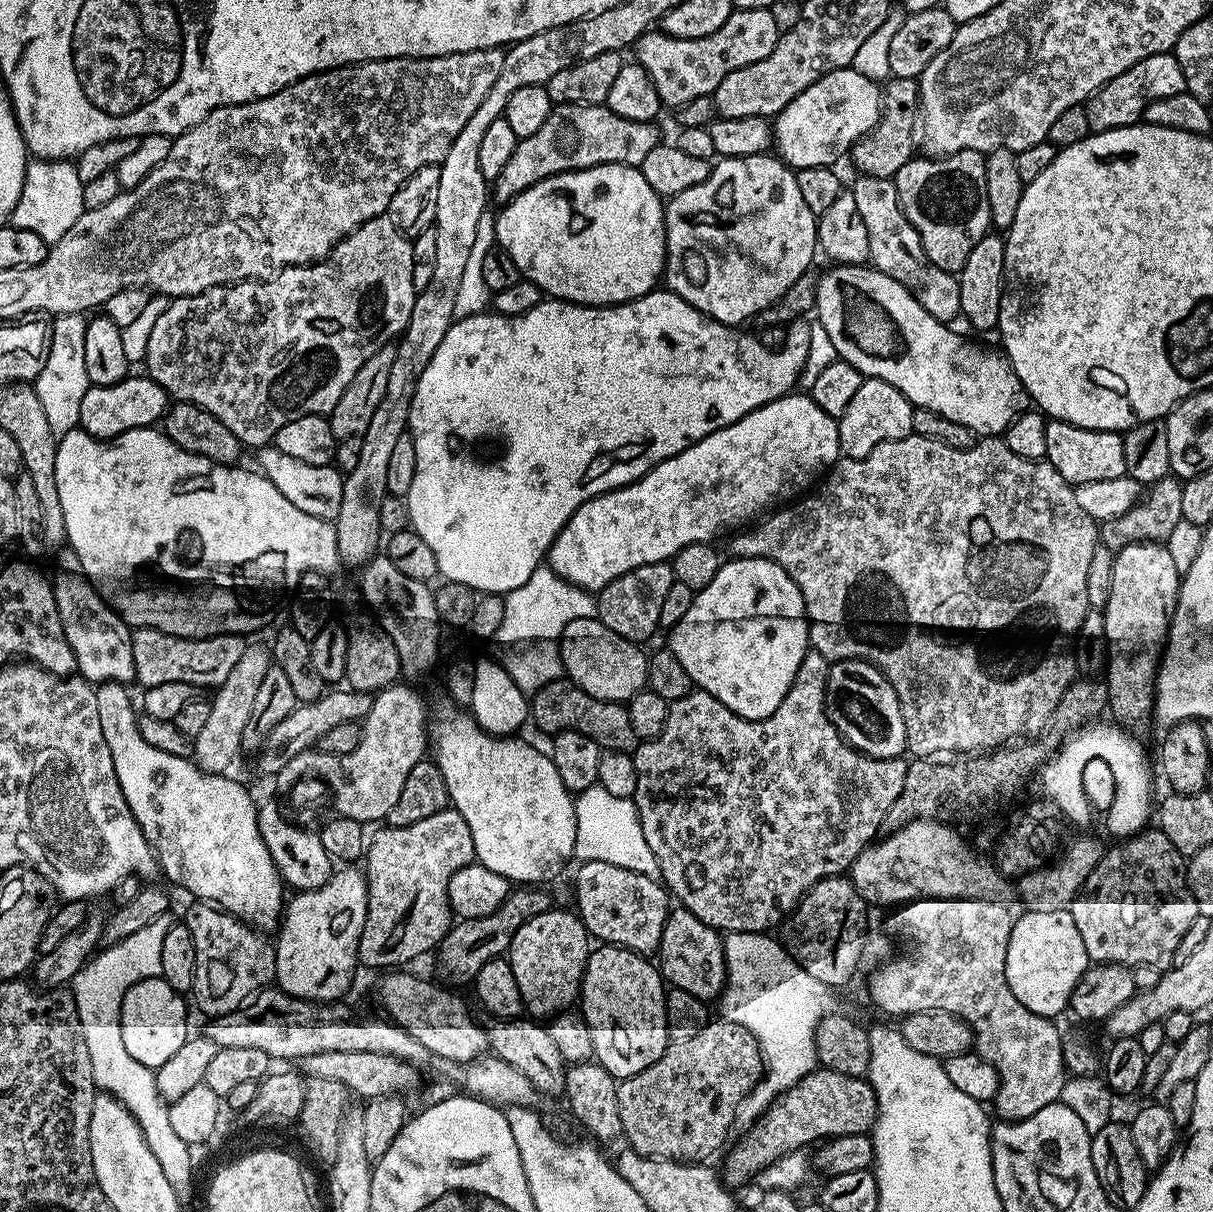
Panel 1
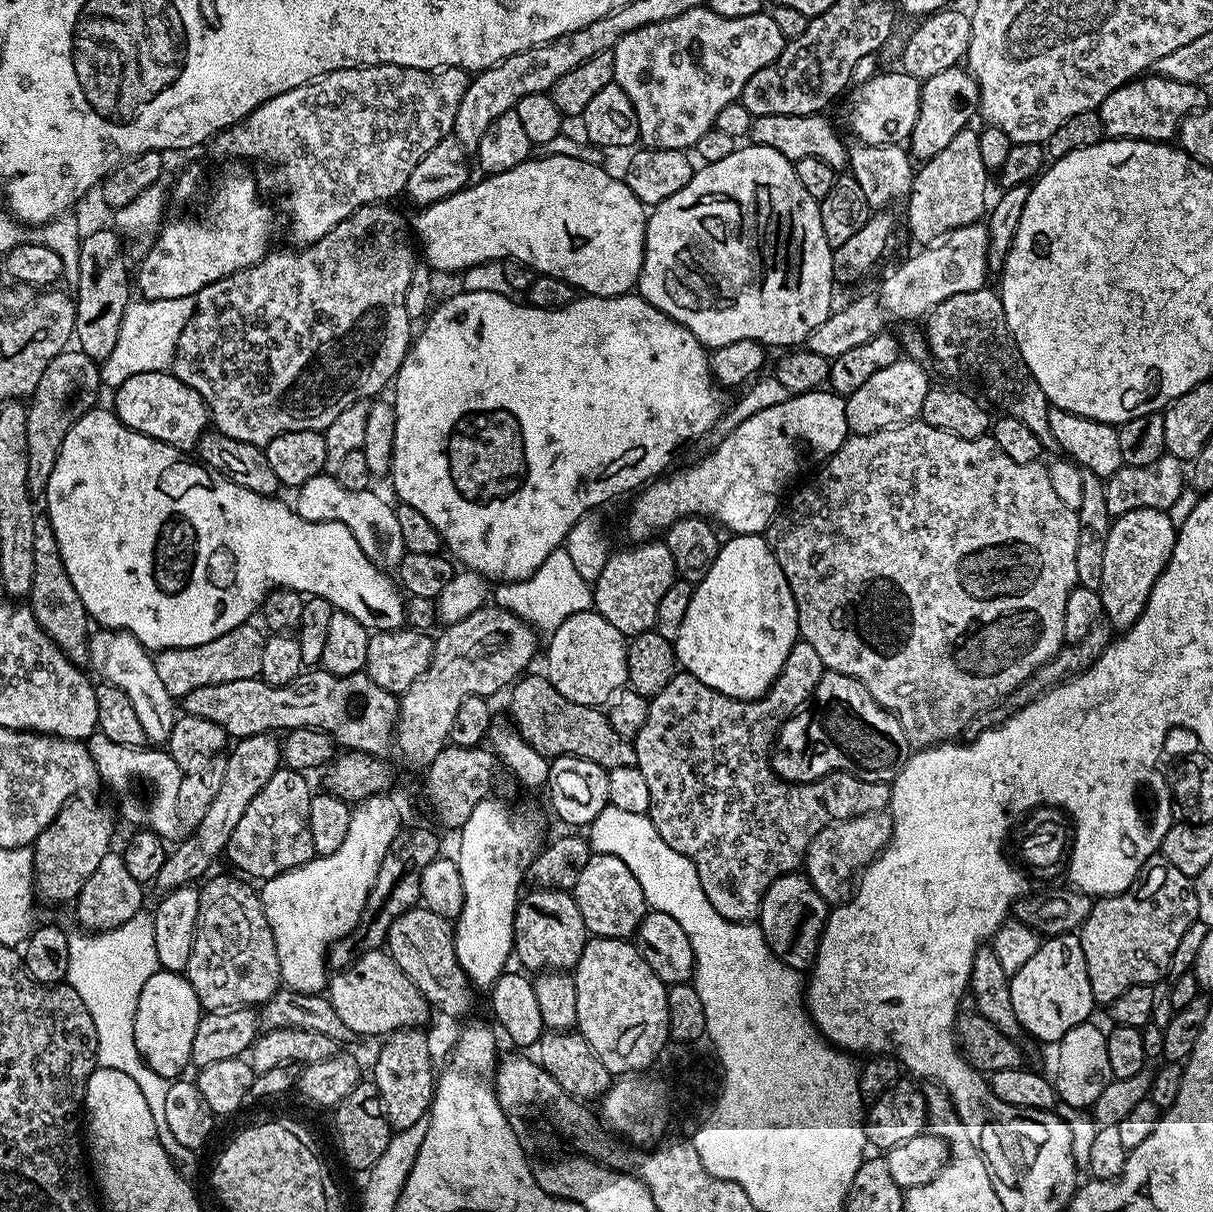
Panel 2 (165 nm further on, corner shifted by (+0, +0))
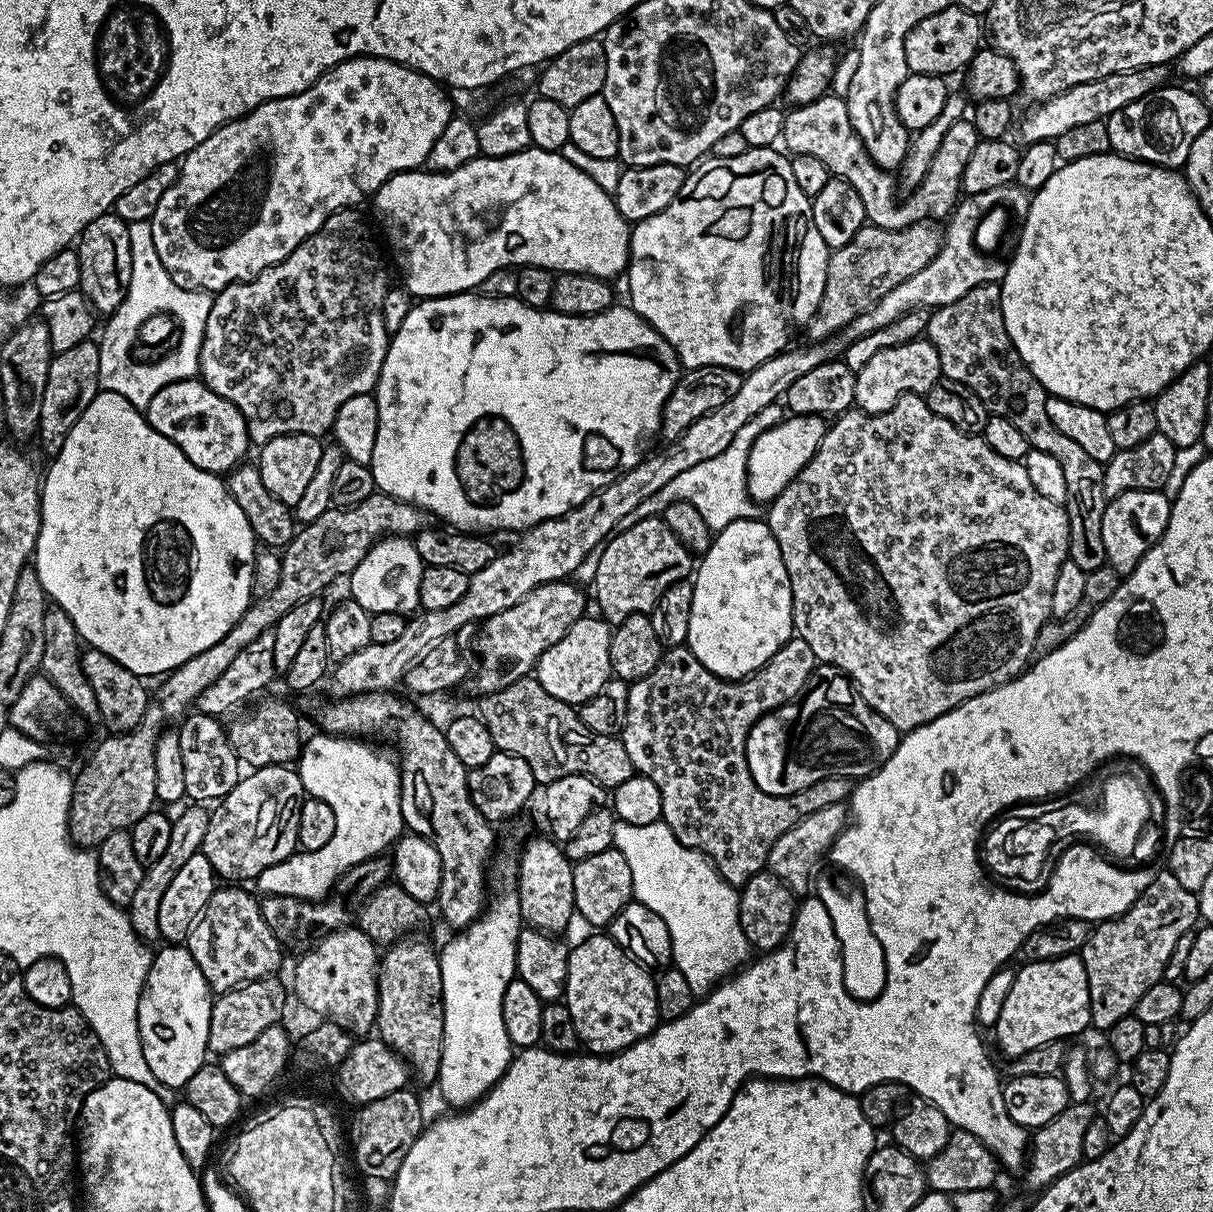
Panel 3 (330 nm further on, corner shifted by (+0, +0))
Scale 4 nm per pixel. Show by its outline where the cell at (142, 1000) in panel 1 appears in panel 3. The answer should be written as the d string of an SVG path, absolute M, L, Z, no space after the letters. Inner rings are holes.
M164 946L153 955L138 1002L138 1030L146 1063L154 1078L167 1088L183 1089L206 1062L213 999L214 993L188 947Z

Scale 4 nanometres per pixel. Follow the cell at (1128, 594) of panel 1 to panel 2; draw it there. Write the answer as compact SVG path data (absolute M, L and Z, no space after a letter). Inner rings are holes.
M1143 508L1142 510L1130 510L1130 514L1122 514L1115 517L1108 531L1108 537L1106 538L1106 554L1104 556L1102 565L1102 586L1098 589L1100 597L1102 598L1102 606L1104 607L1104 616L1111 622L1113 629L1123 630L1129 628L1129 626L1137 620L1142 614L1142 610L1146 606L1146 602L1150 598L1150 590L1154 590L1154 582L1162 574L1162 570L1168 564L1170 554L1174 550L1174 542L1176 541L1177 529L1171 524L1171 520L1168 517L1167 511L1158 508Z

